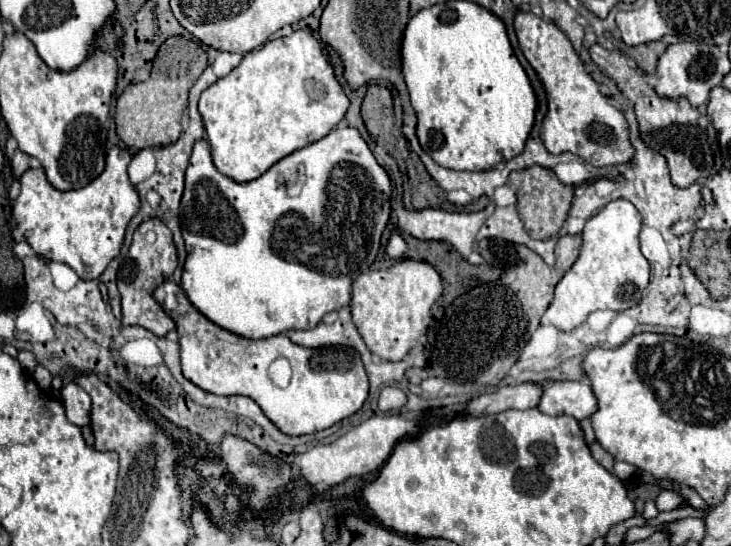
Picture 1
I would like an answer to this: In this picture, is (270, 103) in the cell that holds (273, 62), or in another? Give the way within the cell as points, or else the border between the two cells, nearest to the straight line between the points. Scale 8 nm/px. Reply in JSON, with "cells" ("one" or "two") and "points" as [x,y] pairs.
{"cells":"one","points":[[272,83]]}

